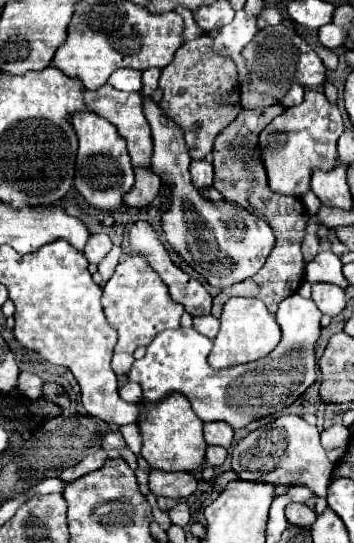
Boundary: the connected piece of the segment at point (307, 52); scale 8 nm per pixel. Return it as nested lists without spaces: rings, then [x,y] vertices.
[[[276,25],[262,29],[248,47],[244,47],[244,59],[250,69],[250,87],[240,91],[240,103],[244,109],[256,109],[262,105],[272,105],[288,91],[292,83],[300,83],[306,89],[318,87],[326,79],[326,67],[318,53],[294,31],[290,25]]]

